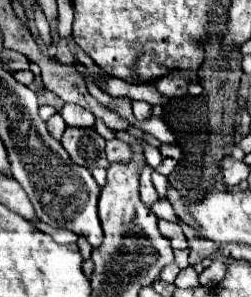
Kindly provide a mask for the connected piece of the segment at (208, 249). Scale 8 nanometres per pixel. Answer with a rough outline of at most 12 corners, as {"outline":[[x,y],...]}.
{"outline":[[179,221],[191,251],[190,266],[207,257],[231,264],[219,252],[221,244],[198,237],[196,231]]}

